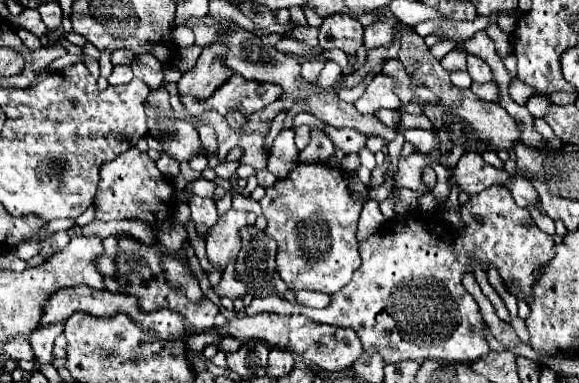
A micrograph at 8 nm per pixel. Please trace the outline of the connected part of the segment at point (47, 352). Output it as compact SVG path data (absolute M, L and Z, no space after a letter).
M55 323L55 327L37 327L31 335L29 335L29 341L33 345L33 351L35 351L35 361L45 365L45 363L51 363L55 359L53 355L53 343L55 343L55 337L63 333L63 325Z

